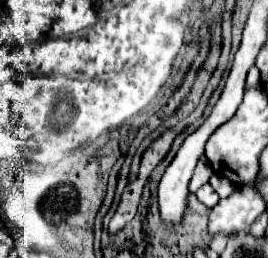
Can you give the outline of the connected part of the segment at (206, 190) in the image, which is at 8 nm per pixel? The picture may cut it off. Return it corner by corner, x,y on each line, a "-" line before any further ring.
210,184
200,186
200,188
198,188
198,192
196,192
196,196
198,196
198,200
200,200
204,206
208,206
208,208
214,208
214,204
220,200
220,198
218,198
218,194
214,192
214,188
212,188

